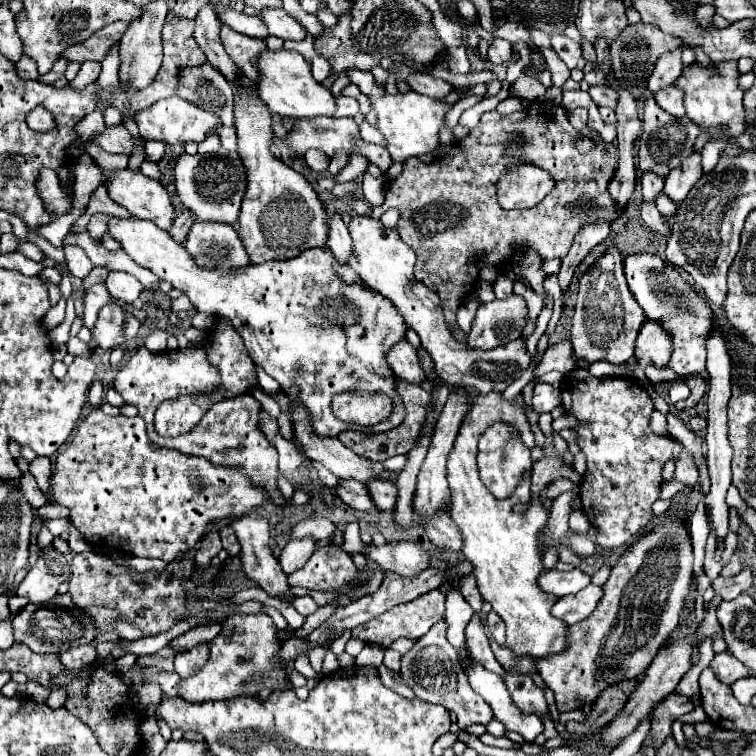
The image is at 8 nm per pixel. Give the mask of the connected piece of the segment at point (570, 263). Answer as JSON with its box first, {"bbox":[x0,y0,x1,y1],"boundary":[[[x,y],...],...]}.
{"bbox":[557,221,611,291],"boundary":[[[597,221],[597,223],[591,223],[591,225],[583,225],[583,229],[579,229],[579,233],[575,235],[575,241],[567,253],[567,257],[563,259],[563,265],[561,265],[561,271],[557,275],[559,279],[559,285],[563,291],[567,291],[569,283],[571,283],[571,277],[573,277],[573,271],[575,267],[583,261],[583,257],[597,245],[601,243],[611,231],[611,225],[607,221]]]}

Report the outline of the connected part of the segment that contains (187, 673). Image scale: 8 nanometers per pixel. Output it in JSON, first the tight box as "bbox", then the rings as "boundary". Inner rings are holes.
{"bbox":[175,643,209,679],"boundary":[[[205,643],[199,645],[199,647],[193,647],[193,649],[185,651],[185,653],[177,653],[177,657],[175,657],[175,673],[179,677],[183,677],[183,679],[195,675],[207,663],[207,659],[209,659],[207,653],[209,653],[209,649],[207,649]]]}

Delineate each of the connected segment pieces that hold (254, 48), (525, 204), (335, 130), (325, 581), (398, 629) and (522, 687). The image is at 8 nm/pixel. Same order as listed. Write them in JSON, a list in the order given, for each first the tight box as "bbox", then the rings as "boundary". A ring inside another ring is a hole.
[{"bbox":[219,25,267,83],"boundary":[[[221,25],[221,33],[219,35],[221,35],[221,43],[223,43],[227,55],[243,71],[243,75],[249,81],[253,81],[253,83],[259,81],[259,73],[255,69],[255,59],[267,47],[265,41],[255,39],[255,37],[247,37],[247,35],[241,35],[241,33],[233,31],[229,25]]]},{"bbox":[497,163,553,209],"boundary":[[[531,163],[507,169],[497,181],[497,199],[503,209],[531,209],[553,189],[553,177]]]},{"bbox":[283,117,359,157],"boundary":[[[315,117],[295,121],[293,131],[283,141],[297,155],[305,155],[307,149],[319,149],[333,157],[337,149],[345,149],[353,155],[353,137],[359,137],[359,127],[353,117]]]},{"bbox":[287,545,361,593],"boundary":[[[325,545],[317,549],[311,559],[287,579],[291,587],[349,593],[359,585],[359,575],[361,573],[349,553]]]},{"bbox":[351,589,445,647],"boundary":[[[433,589],[429,593],[423,593],[419,595],[417,599],[409,601],[409,603],[403,603],[403,605],[397,605],[389,611],[385,611],[383,615],[367,621],[365,625],[359,625],[357,629],[351,631],[351,635],[355,639],[361,639],[365,643],[375,643],[375,645],[381,645],[381,647],[389,647],[395,639],[399,637],[407,637],[407,639],[419,639],[423,637],[437,621],[443,619],[443,601],[445,601],[445,595],[439,591],[439,589]]]},{"bbox":[505,671,559,745],"boundary":[[[513,671],[505,673],[505,685],[513,697],[513,701],[517,703],[517,707],[523,713],[533,713],[539,715],[543,719],[544,731],[536,739],[537,745],[543,745],[546,740],[557,737],[559,733],[555,729],[551,715],[549,715],[549,707],[545,701],[543,691],[533,683],[533,679],[529,675],[519,675]]]}]

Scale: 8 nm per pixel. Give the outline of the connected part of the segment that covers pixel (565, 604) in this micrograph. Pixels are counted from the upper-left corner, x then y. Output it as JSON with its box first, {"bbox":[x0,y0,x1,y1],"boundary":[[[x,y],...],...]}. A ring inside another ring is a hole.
{"bbox":[551,585,603,625],"boundary":[[[587,585],[585,589],[581,589],[575,595],[565,595],[559,597],[557,603],[551,609],[553,617],[559,617],[561,621],[565,621],[567,625],[579,623],[585,617],[589,617],[589,613],[595,609],[597,601],[601,599],[603,589],[597,585]]]}

